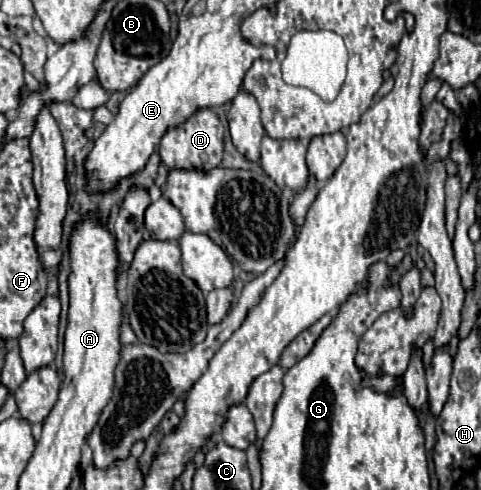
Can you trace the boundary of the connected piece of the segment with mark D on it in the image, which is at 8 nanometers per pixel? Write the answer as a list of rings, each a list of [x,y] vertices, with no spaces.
[[[211,108],[199,110],[183,126],[167,130],[167,134],[161,138],[161,144],[157,146],[157,152],[169,170],[185,168],[185,170],[209,172],[211,168],[219,166],[223,160],[223,126],[217,114]]]

